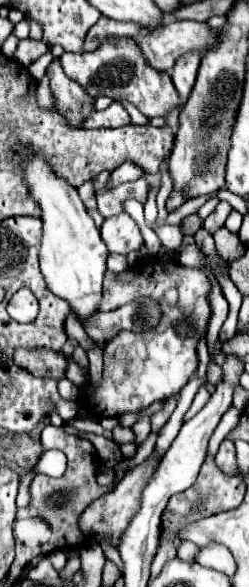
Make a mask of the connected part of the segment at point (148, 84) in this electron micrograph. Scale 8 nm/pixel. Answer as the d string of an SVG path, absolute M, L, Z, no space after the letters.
M108 38L90 54L62 54L60 66L68 78L82 84L90 96L110 96L114 100L130 100L144 116L166 116L172 108L180 106L180 96L166 72L152 68L134 38Z

